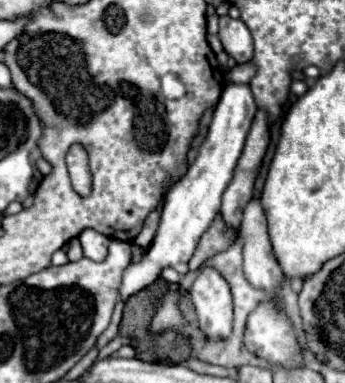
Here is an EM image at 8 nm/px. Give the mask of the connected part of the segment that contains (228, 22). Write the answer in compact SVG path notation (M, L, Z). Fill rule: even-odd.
M220 16L218 38L220 38L224 50L238 64L251 61L254 52L253 38L242 20L234 20L230 16Z

